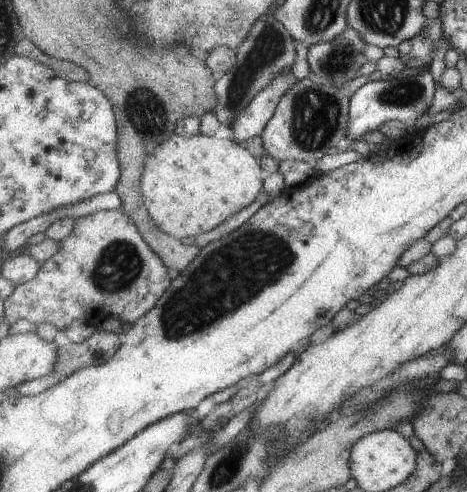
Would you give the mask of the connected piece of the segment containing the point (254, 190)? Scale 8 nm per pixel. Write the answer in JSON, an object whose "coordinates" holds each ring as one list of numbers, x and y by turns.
{"coordinates":[[176,133,147,157,141,187,150,215,161,231,178,239,191,236,196,238,219,227,231,216,241,213,257,201,263,191,265,175,257,158,236,141,202,134,183,137]]}

